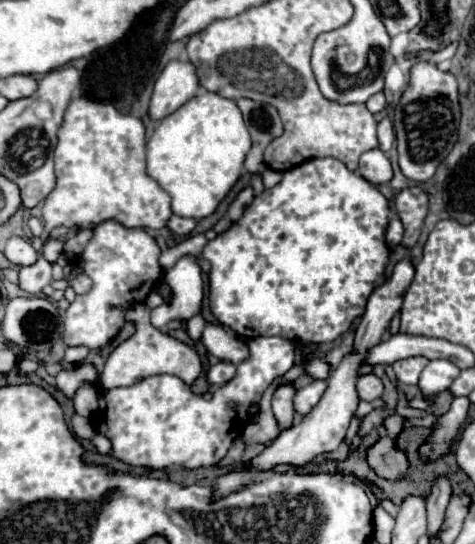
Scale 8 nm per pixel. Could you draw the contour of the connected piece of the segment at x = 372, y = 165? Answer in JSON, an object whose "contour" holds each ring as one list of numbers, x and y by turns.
{"contour":[[372,149,362,153,360,157,360,167,358,173,370,181,372,185,380,185,380,183,388,183,392,179,392,167,388,157,380,151,380,149]]}

